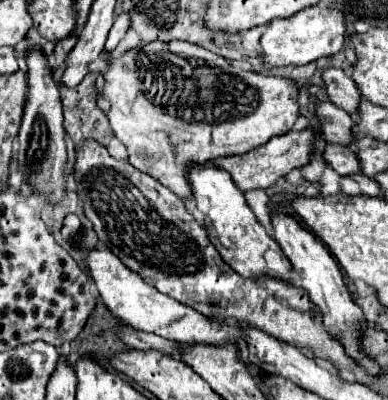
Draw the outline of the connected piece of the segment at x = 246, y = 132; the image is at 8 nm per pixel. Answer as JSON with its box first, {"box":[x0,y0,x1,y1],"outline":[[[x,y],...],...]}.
{"box":[101,41,299,201],"outline":[[[183,41],[151,43],[145,45],[145,51],[129,51],[119,59],[109,55],[109,61],[111,67],[105,73],[101,95],[111,101],[111,111],[107,111],[107,117],[115,137],[127,145],[129,163],[135,169],[151,175],[183,201],[193,199],[189,185],[189,167],[193,163],[205,165],[215,157],[247,153],[267,143],[271,137],[291,131],[295,119],[299,117],[299,105],[295,103],[299,85],[295,81],[231,67],[227,59],[199,45]]]}

